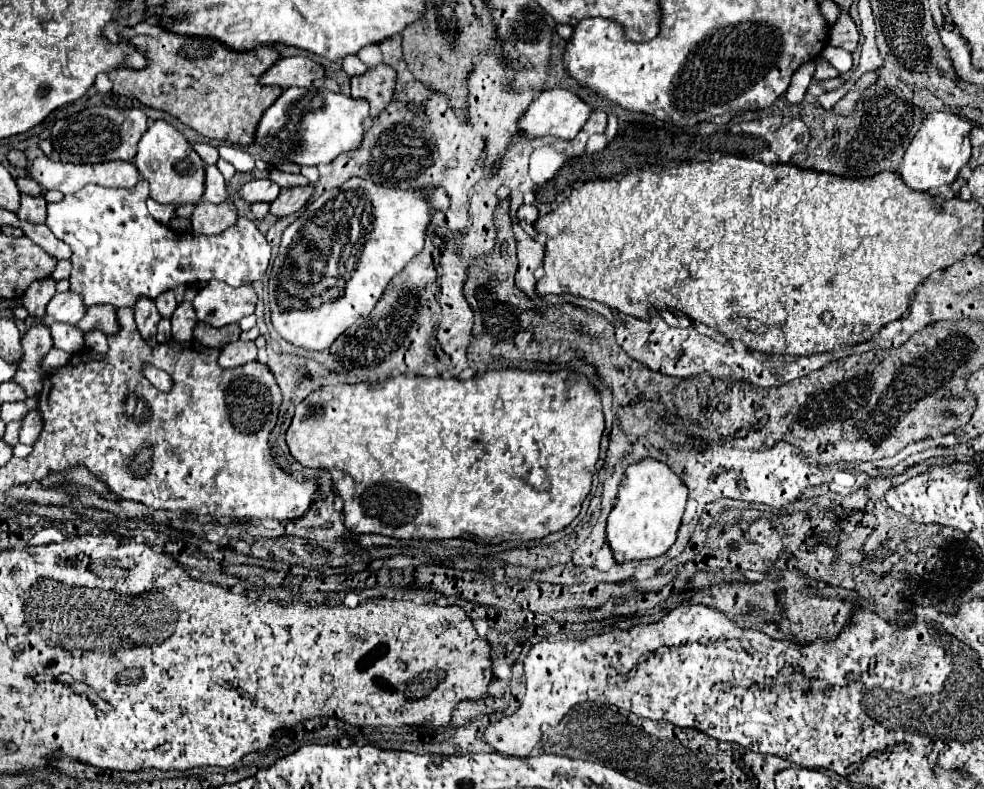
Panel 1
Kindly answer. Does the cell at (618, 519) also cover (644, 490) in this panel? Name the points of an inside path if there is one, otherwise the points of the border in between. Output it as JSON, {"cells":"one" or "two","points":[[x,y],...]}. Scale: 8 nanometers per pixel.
{"cells":"one","points":[[635,495]]}

